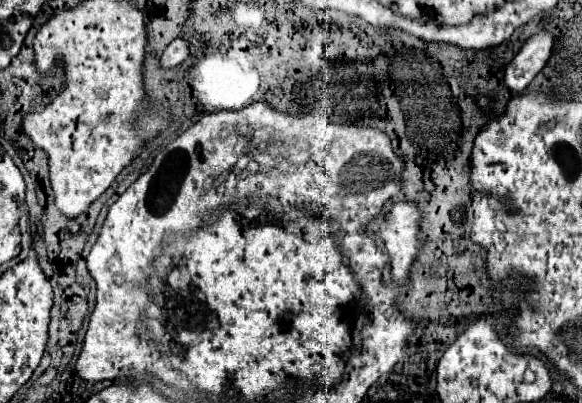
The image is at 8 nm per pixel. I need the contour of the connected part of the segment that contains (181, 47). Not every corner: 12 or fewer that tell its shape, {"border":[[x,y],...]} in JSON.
{"border":[[176,38],[162,54],[162,66],[172,68],[190,56],[190,44]]}

